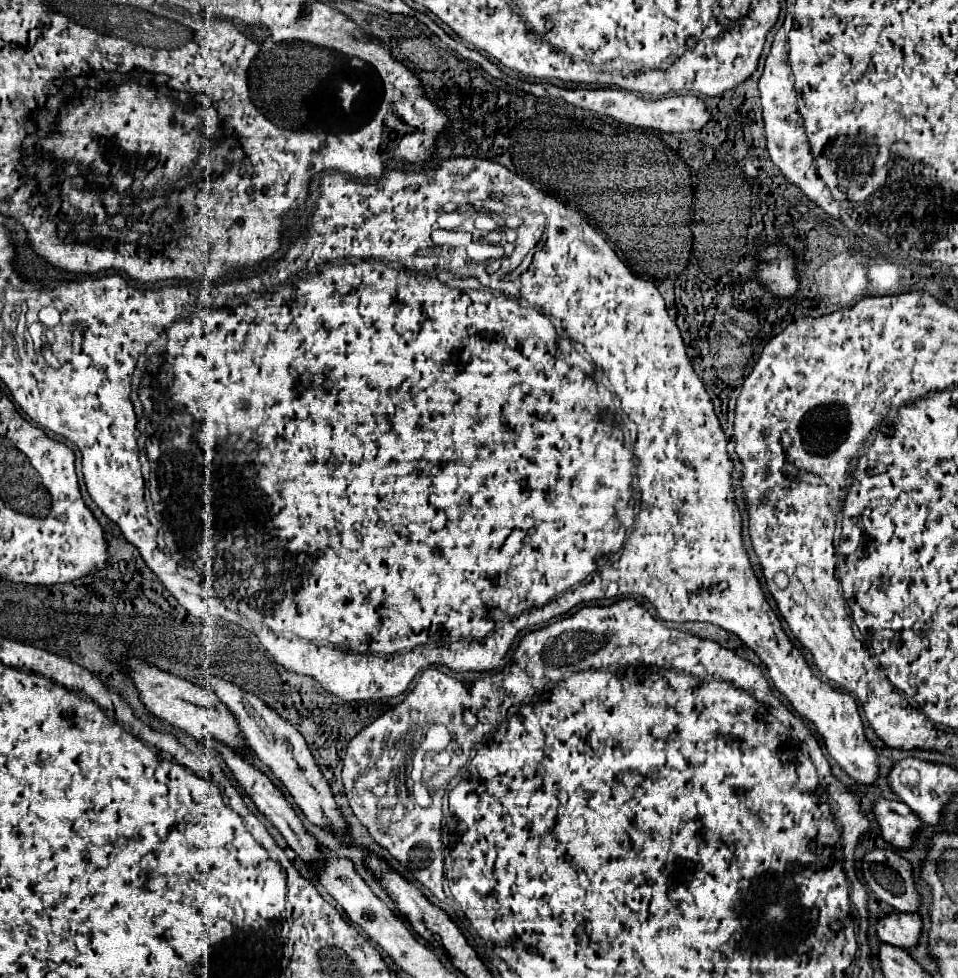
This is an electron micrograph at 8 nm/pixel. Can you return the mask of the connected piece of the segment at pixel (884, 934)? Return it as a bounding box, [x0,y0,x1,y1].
[875,913,921,949]

